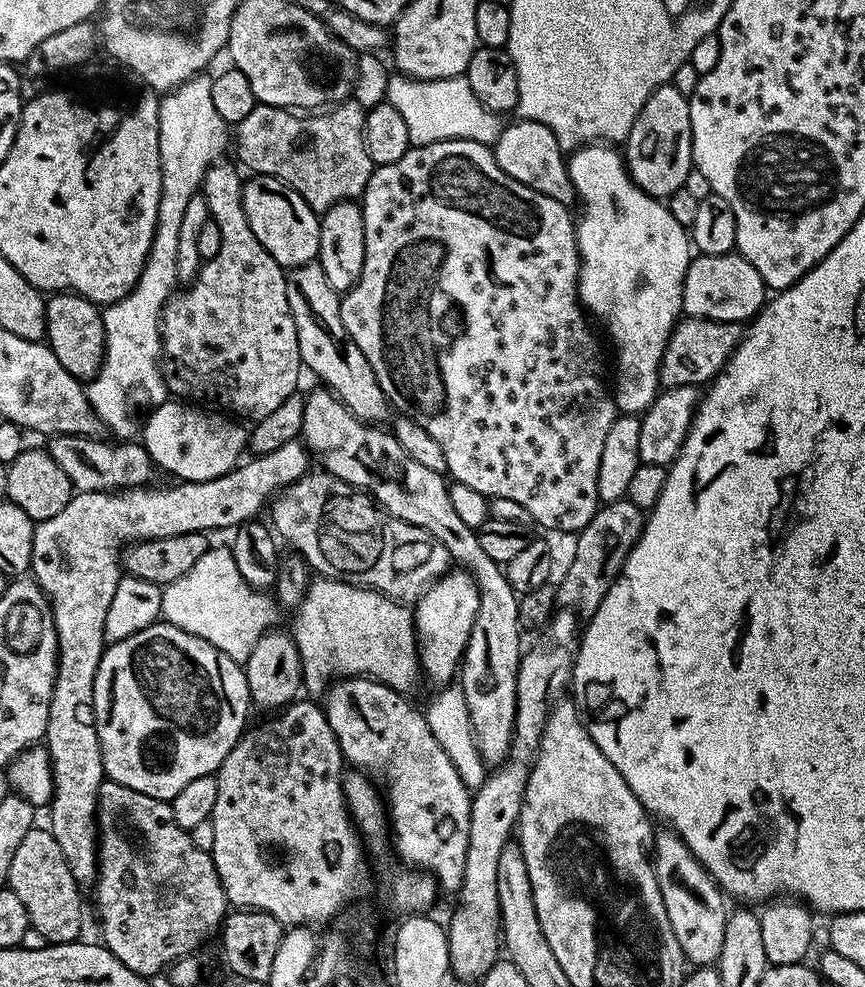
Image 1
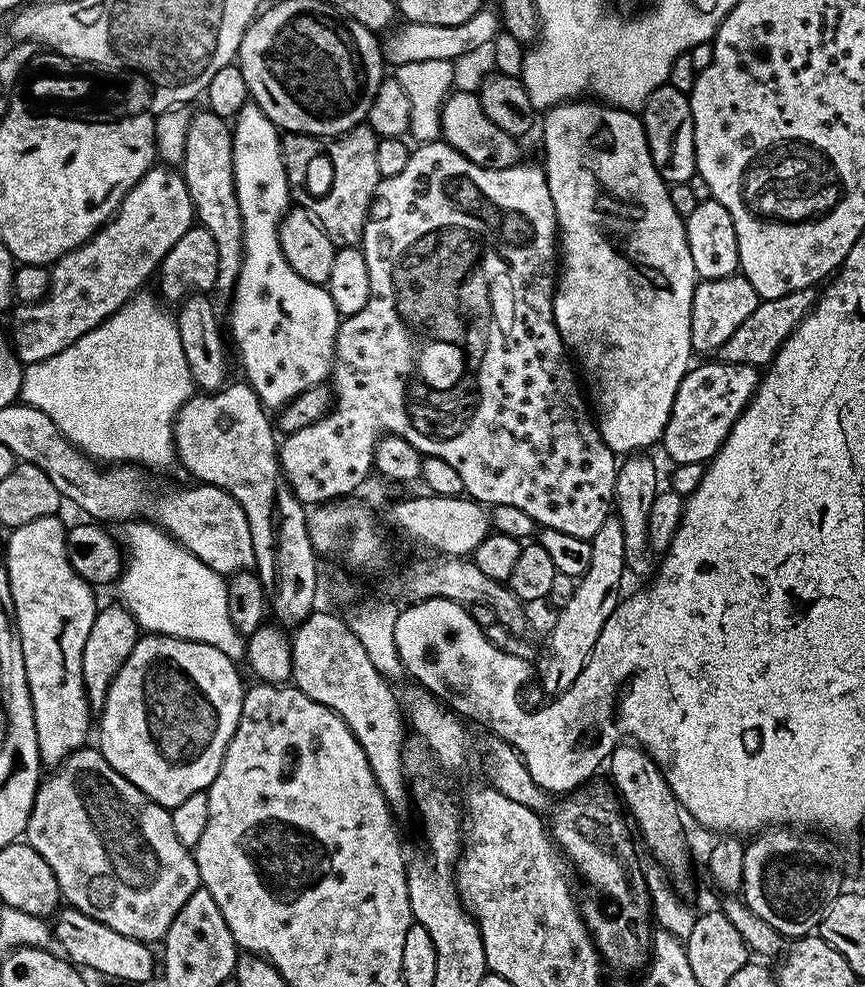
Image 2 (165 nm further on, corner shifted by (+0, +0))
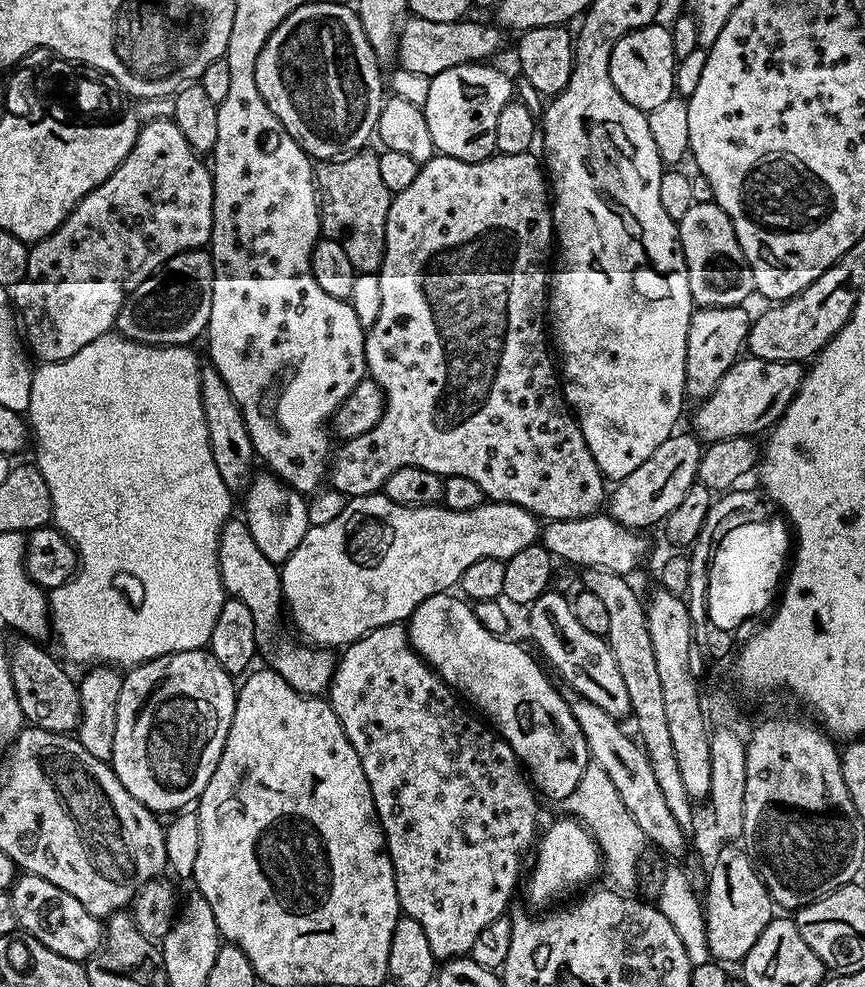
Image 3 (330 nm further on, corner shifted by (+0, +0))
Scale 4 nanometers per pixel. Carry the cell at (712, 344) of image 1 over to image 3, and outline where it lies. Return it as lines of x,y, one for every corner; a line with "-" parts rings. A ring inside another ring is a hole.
831,271
818,274
818,278
814,282
810,282
810,286
806,286
806,290
802,290
797,294
797,296
791,296
788,300
781,300
773,303
771,306
768,306
768,309
766,309
765,312
757,318
757,320
755,317
755,319
751,321
748,329
748,338
746,343
747,351
751,353
751,355
757,356
758,358
766,358
770,362
782,362
783,360
808,362
819,356
820,351
827,346
830,342
830,338
834,335
834,323
832,324
832,277
833,273

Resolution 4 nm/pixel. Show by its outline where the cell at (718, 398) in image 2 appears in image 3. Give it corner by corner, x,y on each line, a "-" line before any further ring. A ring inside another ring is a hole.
745,355
730,365
713,392
695,405
691,431
704,442
736,436
752,438
756,436
755,432
767,433
801,388
805,371
799,361
770,362
766,358

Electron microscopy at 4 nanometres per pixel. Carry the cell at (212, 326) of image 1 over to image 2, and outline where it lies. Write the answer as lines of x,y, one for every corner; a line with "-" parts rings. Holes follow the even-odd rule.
211,110
195,113
186,138
186,150
182,175
186,190
190,190
192,205
196,208
196,220
218,242
218,278
216,288
231,293
244,261
244,231
242,214
238,210
238,198
234,186
234,162
232,161
232,128
223,116

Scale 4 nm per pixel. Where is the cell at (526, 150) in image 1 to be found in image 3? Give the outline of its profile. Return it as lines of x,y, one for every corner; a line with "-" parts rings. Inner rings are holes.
473,62
442,70
428,82
423,104
426,126
430,126
433,149
439,155
458,158
473,164
487,160
496,152
496,127
502,106
513,99
514,84
504,72
487,68
484,62

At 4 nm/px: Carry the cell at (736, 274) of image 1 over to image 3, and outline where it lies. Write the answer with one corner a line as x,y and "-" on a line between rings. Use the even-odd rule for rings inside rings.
724,304
721,308
697,307
690,318
687,334
685,395
693,400
701,400
713,392
722,374
739,359
748,338
750,315
744,308

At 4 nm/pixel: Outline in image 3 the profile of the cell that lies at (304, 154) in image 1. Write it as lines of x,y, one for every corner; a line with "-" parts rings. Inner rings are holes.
361,150
351,156
325,160
314,168
318,189
320,227
329,240
337,240
357,273
379,273
384,257
384,227
393,193
386,190
378,171
375,151

